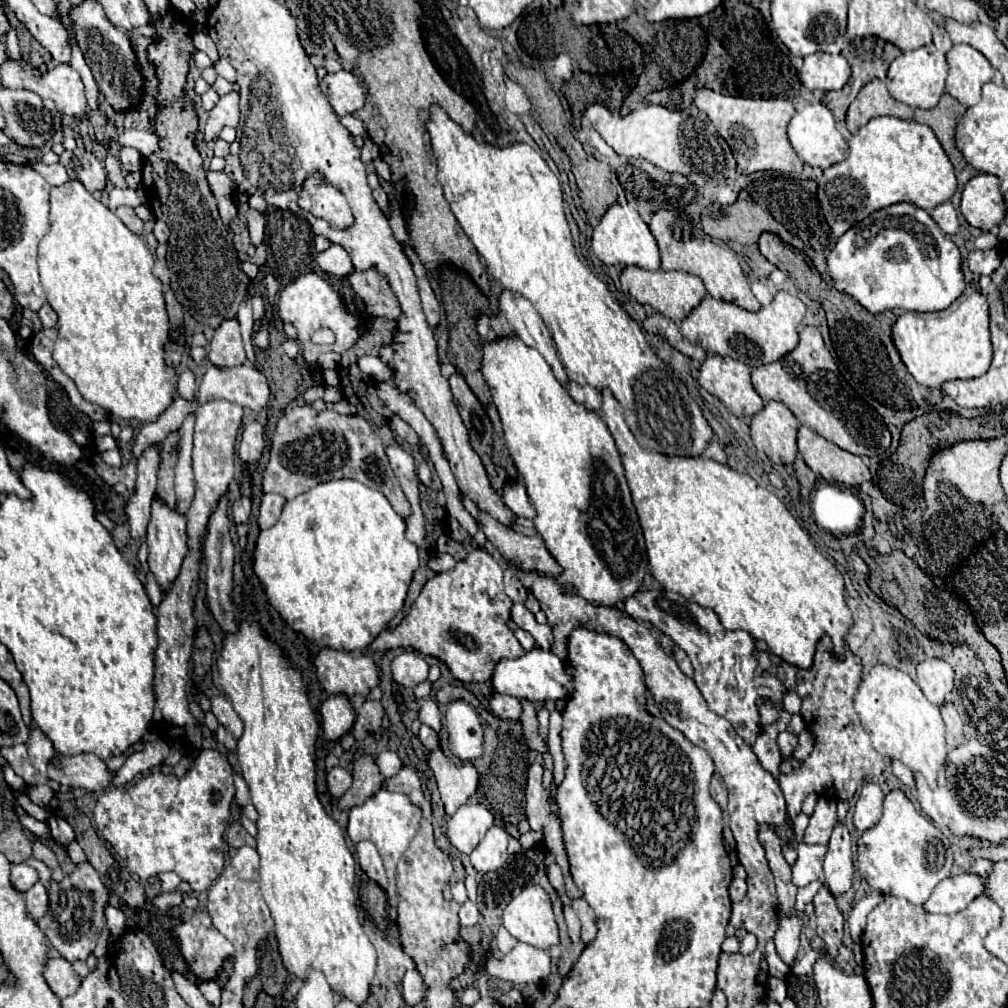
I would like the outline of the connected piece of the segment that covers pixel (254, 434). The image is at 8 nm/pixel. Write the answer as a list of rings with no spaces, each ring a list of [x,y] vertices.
[[[250,422],[242,432],[238,456],[244,462],[258,462],[265,447],[264,427],[260,422]]]

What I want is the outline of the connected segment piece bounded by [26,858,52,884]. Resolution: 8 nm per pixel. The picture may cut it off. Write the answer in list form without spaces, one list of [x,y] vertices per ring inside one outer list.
[[[28,858],[26,862],[28,862],[32,868],[36,868],[36,870],[38,870],[38,876],[40,876],[40,880],[42,880],[44,884],[48,884],[48,880],[52,878],[52,872],[50,872],[50,868],[48,868],[44,862],[36,860],[36,858]]]

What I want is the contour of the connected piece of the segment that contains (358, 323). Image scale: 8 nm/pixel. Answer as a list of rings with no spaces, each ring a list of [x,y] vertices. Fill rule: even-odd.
[[[308,272],[300,275],[298,278],[288,284],[282,292],[280,292],[280,304],[278,304],[278,312],[280,318],[284,322],[294,324],[296,332],[298,332],[298,342],[302,346],[302,358],[308,364],[314,364],[318,360],[318,356],[322,352],[334,350],[334,352],[346,352],[352,344],[356,344],[356,340],[360,338],[360,334],[366,330],[366,324],[354,316],[352,312],[348,312],[344,308],[342,298],[338,296],[338,292],[328,284],[328,281],[321,275],[315,272]],[[318,328],[330,328],[336,334],[336,342],[332,346],[320,346],[310,342],[310,336],[318,330]]]

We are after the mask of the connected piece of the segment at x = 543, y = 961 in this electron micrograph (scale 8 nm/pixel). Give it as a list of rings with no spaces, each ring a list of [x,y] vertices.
[[[518,942],[502,960],[486,964],[486,972],[512,984],[538,984],[550,974],[550,956],[540,948]]]

